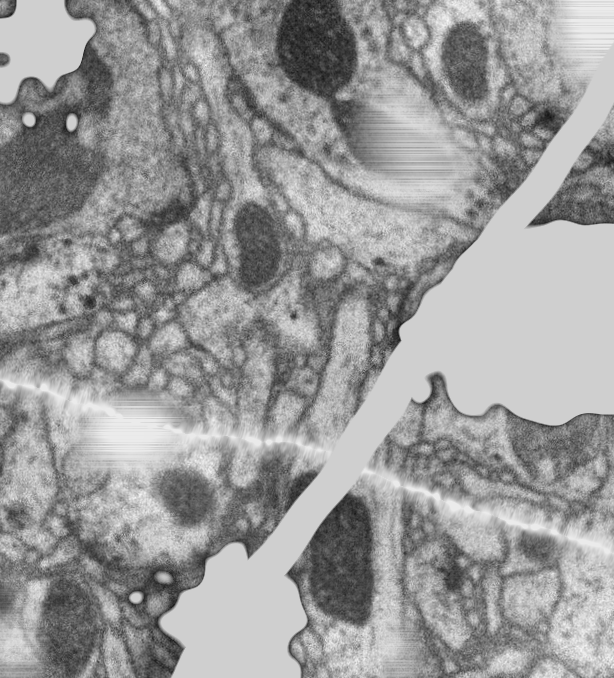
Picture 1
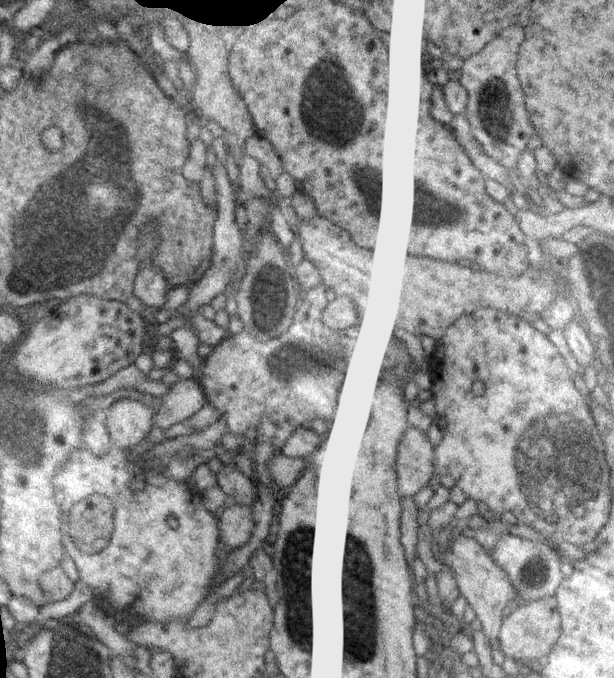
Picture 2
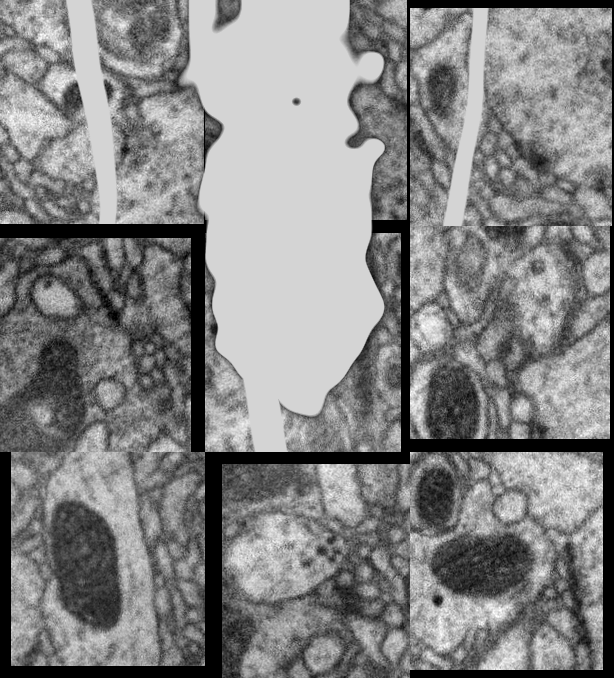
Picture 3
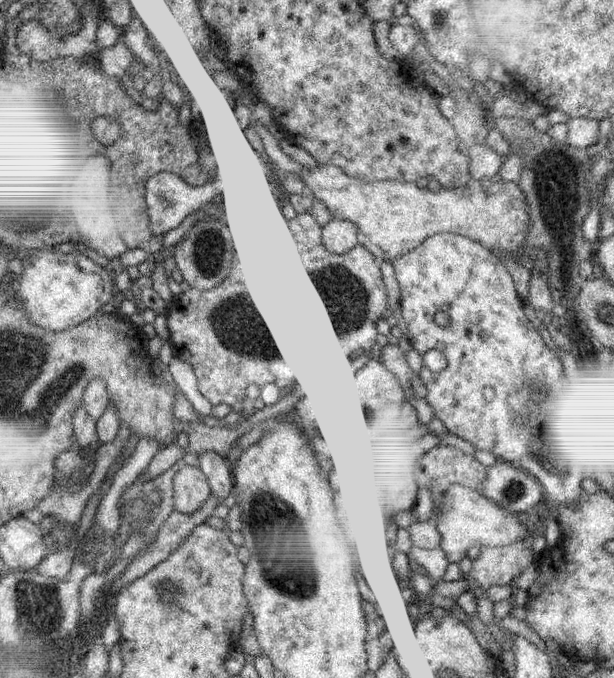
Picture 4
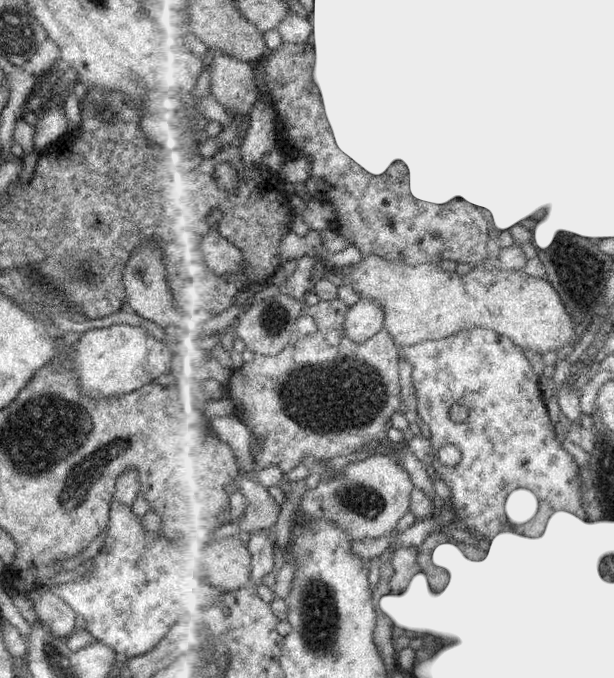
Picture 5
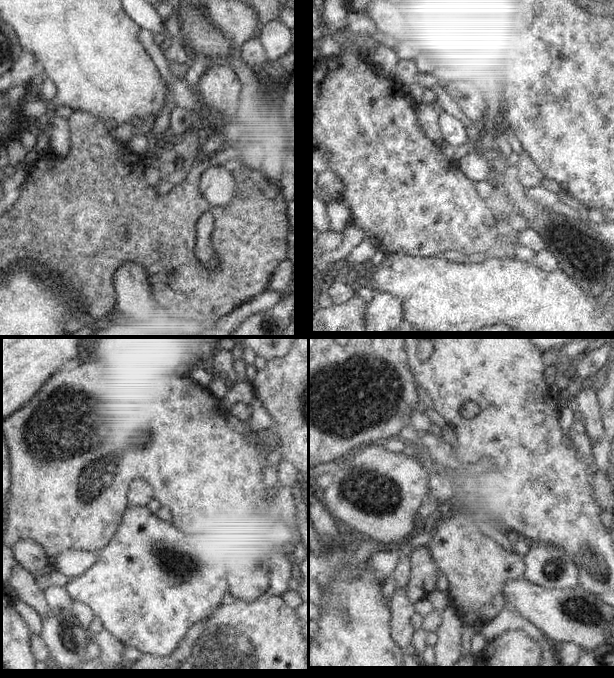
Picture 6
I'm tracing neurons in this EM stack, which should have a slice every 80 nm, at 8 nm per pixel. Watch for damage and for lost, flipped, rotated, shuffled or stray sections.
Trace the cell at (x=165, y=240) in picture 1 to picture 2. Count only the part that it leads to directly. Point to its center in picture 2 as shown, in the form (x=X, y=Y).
(x=228, y=245)

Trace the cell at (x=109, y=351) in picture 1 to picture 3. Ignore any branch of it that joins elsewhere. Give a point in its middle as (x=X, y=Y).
(x=324, y=651)

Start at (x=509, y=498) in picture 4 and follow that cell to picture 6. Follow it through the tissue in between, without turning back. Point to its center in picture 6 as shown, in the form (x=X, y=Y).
(x=544, y=565)

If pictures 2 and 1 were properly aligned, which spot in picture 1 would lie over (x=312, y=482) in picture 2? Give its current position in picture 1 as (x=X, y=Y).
(x=305, y=429)

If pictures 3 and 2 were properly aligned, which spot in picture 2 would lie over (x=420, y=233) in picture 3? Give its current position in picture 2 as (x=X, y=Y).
(x=38, y=490)

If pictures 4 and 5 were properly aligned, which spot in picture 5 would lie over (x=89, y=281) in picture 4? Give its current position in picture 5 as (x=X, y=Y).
(x=136, y=357)

